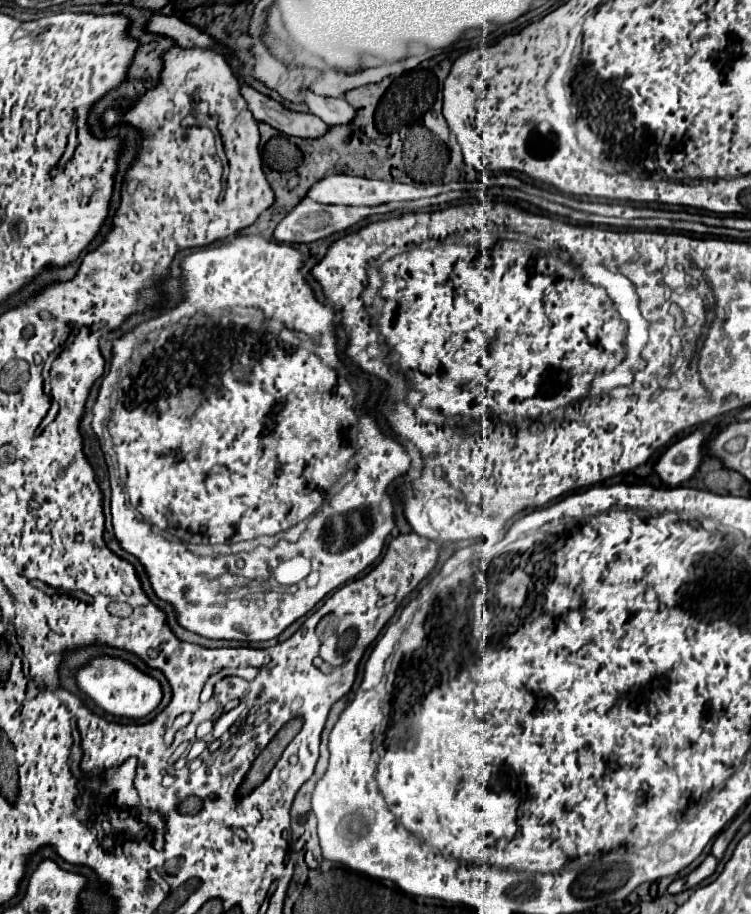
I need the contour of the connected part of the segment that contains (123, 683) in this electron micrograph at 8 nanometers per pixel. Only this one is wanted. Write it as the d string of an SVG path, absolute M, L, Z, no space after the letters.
M109 656L95 658L85 668L79 668L75 678L77 678L79 688L89 698L93 698L97 706L101 706L105 712L109 712L113 716L139 720L139 718L147 716L147 714L151 714L161 702L161 686L159 686L159 682L153 680L151 676L139 672L129 662L119 660L119 658L109 658Z

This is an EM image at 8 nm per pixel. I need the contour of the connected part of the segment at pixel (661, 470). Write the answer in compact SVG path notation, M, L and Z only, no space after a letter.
M701 430L673 442L655 462L653 472L665 486L679 486L687 482L701 464L701 446L705 446L707 436Z

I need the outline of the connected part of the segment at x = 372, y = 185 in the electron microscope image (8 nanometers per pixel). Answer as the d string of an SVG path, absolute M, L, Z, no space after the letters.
M333 174L327 176L319 182L313 184L313 188L309 190L309 198L317 200L321 204L345 204L345 206L379 206L379 204L387 204L387 202L403 202L403 200L419 200L419 198L429 198L429 196L437 196L449 190L463 190L463 184L459 182L451 182L451 184L443 184L443 186L409 186L409 184L401 184L401 182L385 182L385 180L367 180L367 178L359 178L359 176L347 176L347 174Z

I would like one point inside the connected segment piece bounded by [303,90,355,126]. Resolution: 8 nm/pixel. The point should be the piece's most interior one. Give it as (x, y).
(333, 111)

